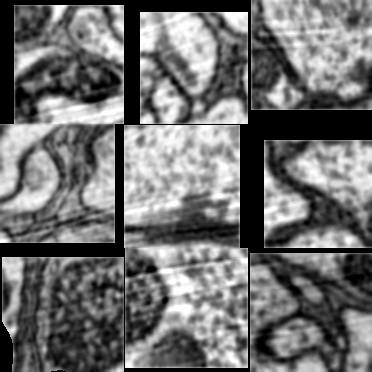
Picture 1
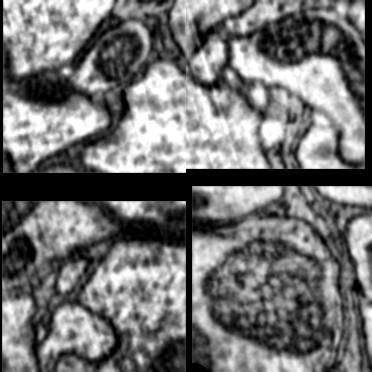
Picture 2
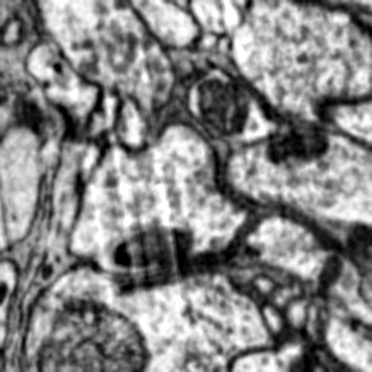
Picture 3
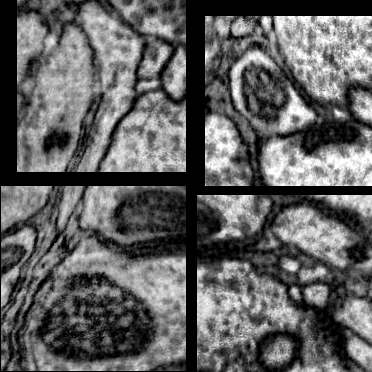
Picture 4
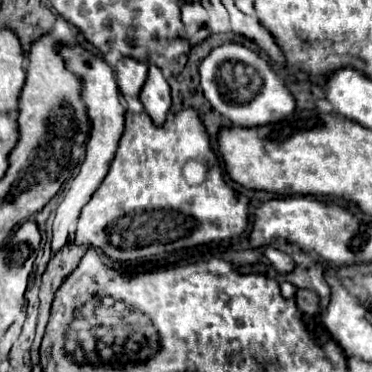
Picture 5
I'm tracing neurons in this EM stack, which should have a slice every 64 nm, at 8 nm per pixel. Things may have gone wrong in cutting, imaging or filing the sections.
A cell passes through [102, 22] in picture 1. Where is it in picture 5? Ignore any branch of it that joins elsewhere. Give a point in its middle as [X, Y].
[99, 86]

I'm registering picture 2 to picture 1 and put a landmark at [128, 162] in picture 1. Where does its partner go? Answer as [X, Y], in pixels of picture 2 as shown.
[224, 129]

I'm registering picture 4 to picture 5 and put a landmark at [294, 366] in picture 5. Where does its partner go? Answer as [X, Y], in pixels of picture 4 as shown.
[303, 354]

